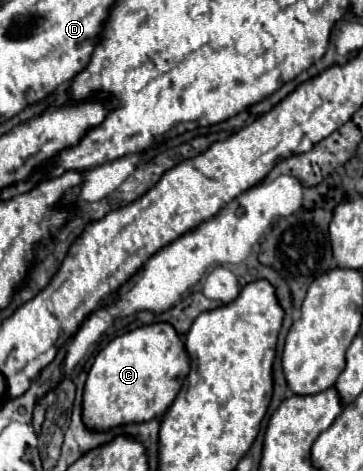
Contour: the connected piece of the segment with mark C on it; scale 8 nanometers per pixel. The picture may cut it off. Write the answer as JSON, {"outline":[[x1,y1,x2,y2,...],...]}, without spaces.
{"outline":[[169,322,139,326,125,332,97,354,89,370,83,396,83,422,95,430,109,430,121,424,159,418,175,400,189,370,191,358,183,338]]}

